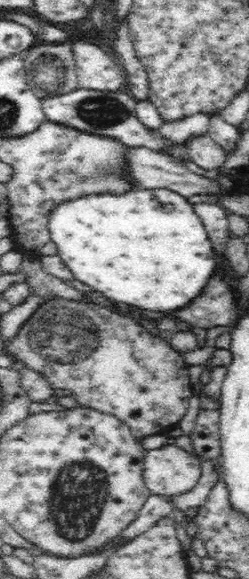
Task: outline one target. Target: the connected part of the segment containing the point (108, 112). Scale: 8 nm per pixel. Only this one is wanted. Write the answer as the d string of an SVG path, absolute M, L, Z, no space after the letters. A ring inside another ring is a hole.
M77 89L63 95L55 95L42 100L46 120L59 123L84 133L105 136L125 147L147 147L162 151L175 142L159 137L153 129L145 127L135 115L136 98L126 91L105 92Z

